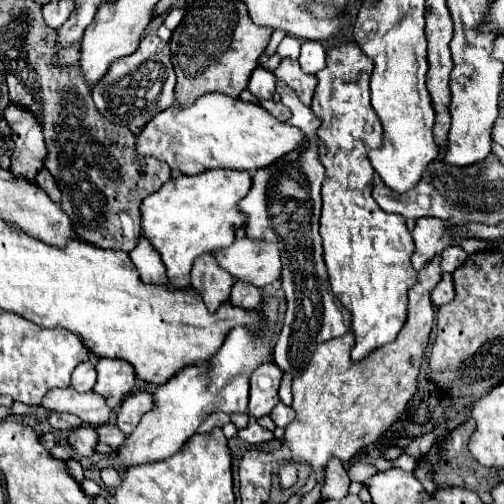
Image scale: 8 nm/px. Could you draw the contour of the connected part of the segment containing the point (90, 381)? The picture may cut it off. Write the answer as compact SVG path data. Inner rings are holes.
M85 362L85 364L79 364L75 370L73 370L73 376L71 376L71 386L77 390L77 392L89 392L93 390L95 386L95 364L93 362Z

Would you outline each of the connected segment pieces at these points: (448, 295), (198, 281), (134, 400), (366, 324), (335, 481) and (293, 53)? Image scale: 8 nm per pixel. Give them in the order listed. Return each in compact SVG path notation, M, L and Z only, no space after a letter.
M443 274L441 276L441 282L435 286L435 290L431 292L431 300L435 306L441 306L441 304L447 304L451 302L455 296L455 290L453 290L453 278L451 274Z
M211 254L199 256L193 264L191 272L191 288L199 292L209 312L215 312L225 300L229 300L229 292L233 286L233 276L223 268L217 268L217 262Z
M137 392L137 394L141 394L141 396L129 396L129 398L125 398L125 402L121 404L121 410L117 412L117 426L125 434L131 434L135 430L135 426L139 424L141 416L149 408L153 408L153 396L149 396L145 392Z
M347 44L327 52L327 66L317 72L317 88L313 96L311 110L321 118L321 128L317 130L321 144L321 162L325 166L323 180L323 208L321 208L321 238L323 238L323 258L329 274L329 284L333 294L351 312L351 330L355 334L355 346L351 350L353 362L363 360L373 350L389 344L401 332L407 318L407 290L417 282L417 272L411 266L413 238L405 226L405 218L399 214L383 212L371 196L373 166L369 162L369 150L383 146L381 122L371 108L369 76L373 72L373 62L361 52L357 44Z
M329 460L327 464L327 472L325 472L325 484L321 488L321 496L323 498L343 498L349 490L349 474L343 468L343 464L339 460Z
M285 36L285 40L279 44L277 48L277 56L279 58L291 58L297 60L299 58L299 50L301 50L301 40L295 36Z

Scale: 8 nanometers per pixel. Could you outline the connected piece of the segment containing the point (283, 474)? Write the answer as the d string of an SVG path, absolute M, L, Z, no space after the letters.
M285 464L285 466L278 471L278 476L281 478L281 486L283 486L283 488L289 488L289 486L293 486L295 480L297 480L297 470L295 470L293 464Z

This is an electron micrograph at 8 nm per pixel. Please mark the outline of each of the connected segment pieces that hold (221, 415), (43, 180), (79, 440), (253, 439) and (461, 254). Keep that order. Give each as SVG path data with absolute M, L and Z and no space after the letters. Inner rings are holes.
M215 412L215 414L211 414L201 426L199 426L199 434L205 434L205 432L211 432L213 428L221 428L221 426L225 426L229 422L229 416L225 414L225 412Z
M43 168L39 174L37 174L37 186L53 200L53 202L61 202L61 192L59 192L59 186L55 182L55 178L51 176L51 172L47 168Z
M81 426L81 428L75 428L69 432L69 444L77 450L79 456L85 456L85 458L93 458L97 452L97 444L99 444L99 436L97 436L97 430L93 426Z
M251 422L245 430L238 431L238 437L241 438L241 440L245 440L247 444L255 446L255 444L262 444L267 442L267 440L273 440L274 434L270 430L261 428L257 422Z
M449 246L445 252L441 252L441 270L443 272L453 272L459 268L467 258L467 252L461 246Z

